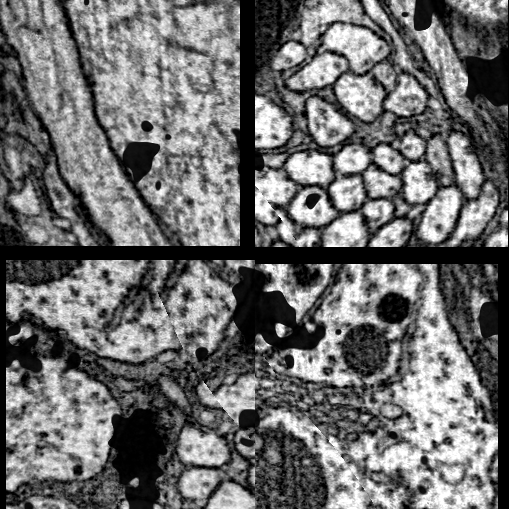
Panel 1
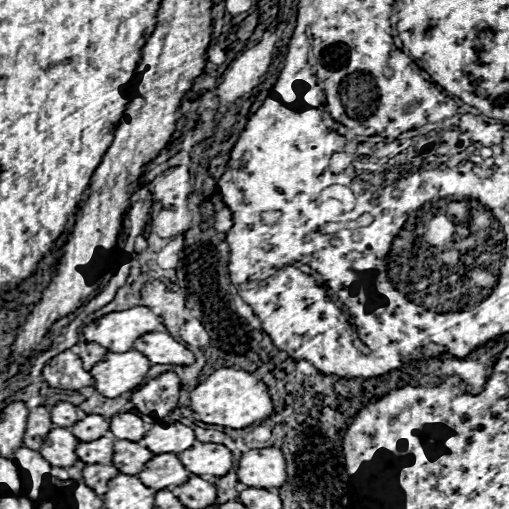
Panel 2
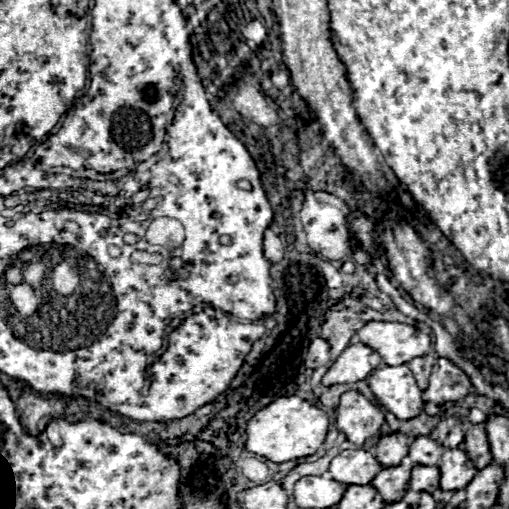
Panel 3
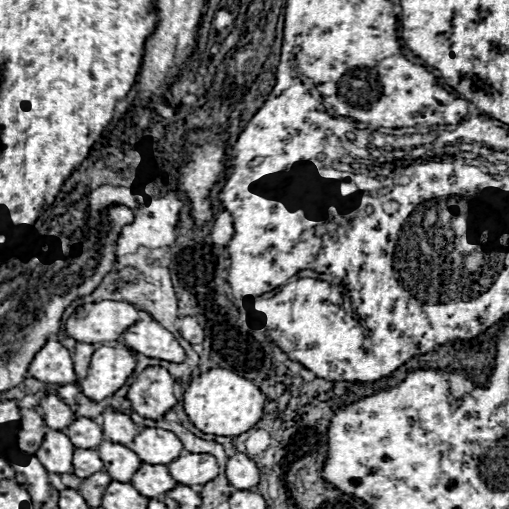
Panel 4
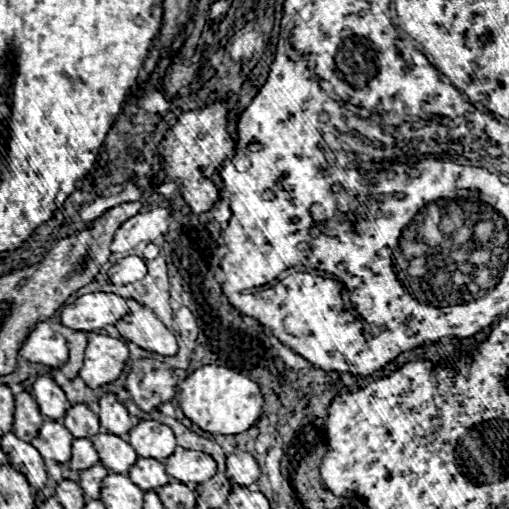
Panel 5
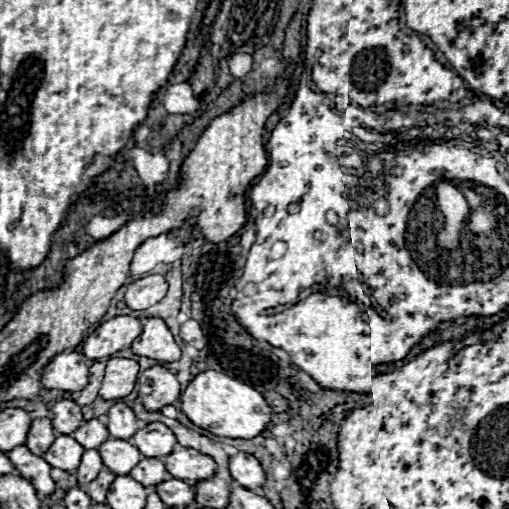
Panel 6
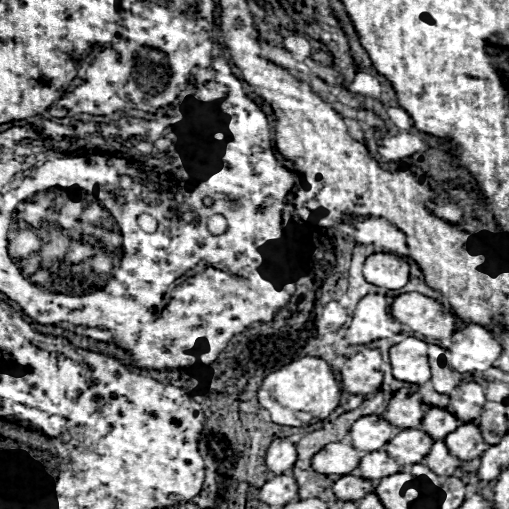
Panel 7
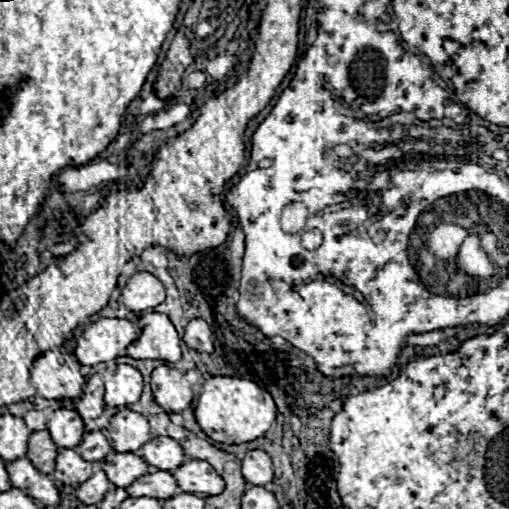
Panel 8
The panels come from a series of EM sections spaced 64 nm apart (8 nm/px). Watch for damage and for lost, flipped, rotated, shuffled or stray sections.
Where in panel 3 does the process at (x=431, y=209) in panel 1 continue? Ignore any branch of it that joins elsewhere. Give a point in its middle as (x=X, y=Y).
(x=481, y=493)

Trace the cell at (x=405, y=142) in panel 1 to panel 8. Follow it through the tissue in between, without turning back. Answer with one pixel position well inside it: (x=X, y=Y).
(x=67, y=430)

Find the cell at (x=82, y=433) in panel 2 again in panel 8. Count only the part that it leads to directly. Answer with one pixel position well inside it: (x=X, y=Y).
(x=96, y=447)

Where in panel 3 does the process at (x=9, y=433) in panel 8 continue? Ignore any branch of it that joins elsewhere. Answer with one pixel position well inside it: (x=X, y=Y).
(x=505, y=448)

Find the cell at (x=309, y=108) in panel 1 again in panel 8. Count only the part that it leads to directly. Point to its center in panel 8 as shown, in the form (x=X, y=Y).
(x=173, y=392)

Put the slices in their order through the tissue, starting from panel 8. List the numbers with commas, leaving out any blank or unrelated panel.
8, 7, 6, 5, 4, 3, 2, 1

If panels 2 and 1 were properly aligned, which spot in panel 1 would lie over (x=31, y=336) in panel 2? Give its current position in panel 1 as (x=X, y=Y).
(x=440, y=53)

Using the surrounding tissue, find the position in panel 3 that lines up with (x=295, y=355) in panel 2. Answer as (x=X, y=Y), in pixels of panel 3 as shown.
(x=209, y=402)

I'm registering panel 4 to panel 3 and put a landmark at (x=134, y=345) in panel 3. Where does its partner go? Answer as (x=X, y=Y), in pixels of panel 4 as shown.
(x=376, y=307)

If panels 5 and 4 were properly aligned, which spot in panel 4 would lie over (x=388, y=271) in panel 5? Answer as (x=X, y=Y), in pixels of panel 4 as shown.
(x=389, y=267)

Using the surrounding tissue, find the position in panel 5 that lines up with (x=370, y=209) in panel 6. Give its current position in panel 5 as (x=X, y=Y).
(x=359, y=227)

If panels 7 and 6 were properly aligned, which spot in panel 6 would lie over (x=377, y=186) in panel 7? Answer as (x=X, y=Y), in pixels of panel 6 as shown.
(x=160, y=205)

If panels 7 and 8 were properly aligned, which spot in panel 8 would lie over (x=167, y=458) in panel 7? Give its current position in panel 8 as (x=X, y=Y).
(x=375, y=470)

